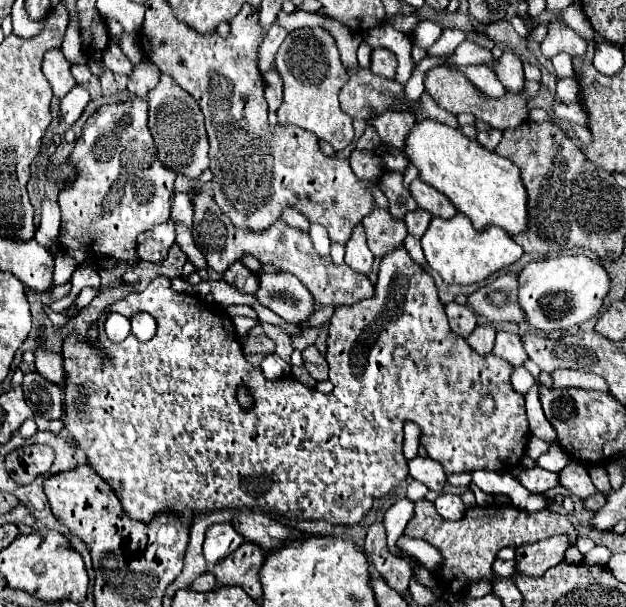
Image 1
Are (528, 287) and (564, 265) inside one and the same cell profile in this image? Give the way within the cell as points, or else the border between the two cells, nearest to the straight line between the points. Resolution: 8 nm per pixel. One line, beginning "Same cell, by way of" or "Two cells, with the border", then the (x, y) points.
Same cell, by way of (548, 282)

